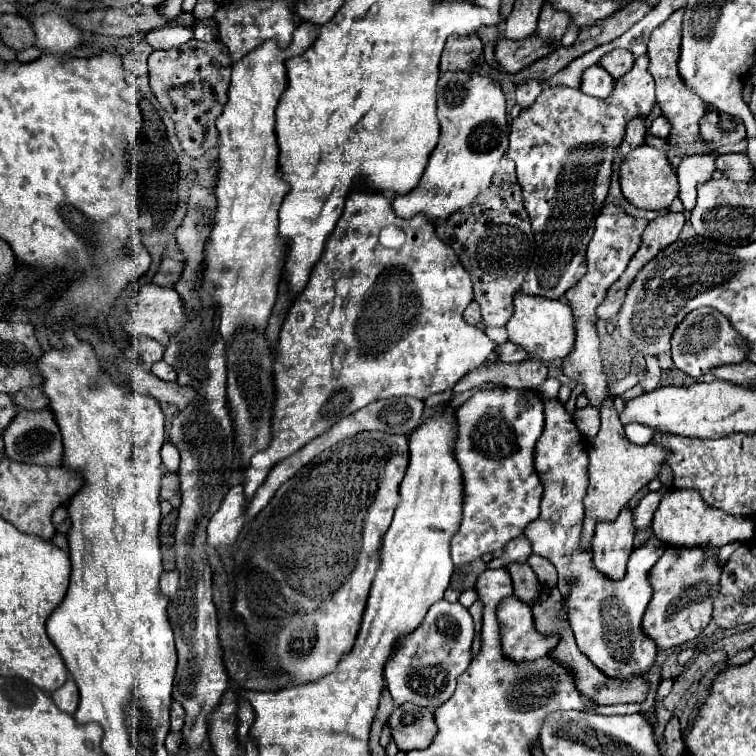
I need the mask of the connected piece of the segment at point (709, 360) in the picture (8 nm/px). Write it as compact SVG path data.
M700 307L690 311L684 317L684 321L674 329L670 343L672 343L670 353L676 369L684 371L696 381L702 379L706 373L714 371L716 367L742 363L748 357L748 343L740 339L740 333L734 331L732 323L724 315L720 315L720 311L710 307Z

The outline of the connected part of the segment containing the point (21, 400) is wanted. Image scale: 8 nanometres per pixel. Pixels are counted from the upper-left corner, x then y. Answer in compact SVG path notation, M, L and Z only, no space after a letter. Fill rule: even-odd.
M26 387L14 395L14 403L18 409L30 409L30 411L40 411L48 407L48 397L40 387Z

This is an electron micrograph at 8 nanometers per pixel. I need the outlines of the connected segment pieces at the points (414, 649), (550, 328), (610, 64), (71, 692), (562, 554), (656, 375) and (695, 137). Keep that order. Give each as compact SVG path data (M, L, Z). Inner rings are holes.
M448 601L434 603L418 631L404 635L404 639L396 643L396 651L392 651L392 659L388 659L384 667L384 677L394 703L414 703L432 709L444 705L456 689L458 675L464 673L472 663L472 639L474 623L464 605Z
M518 291L514 295L514 315L510 319L510 323L506 325L508 331L508 339L520 347L524 347L532 357L540 357L542 361L554 361L554 359L562 359L564 355L568 355L568 351L574 345L574 317L572 317L572 309L568 307L566 301L560 299L540 299L540 295L524 295L522 291Z
M624 49L610 51L604 55L604 59L600 59L600 67L604 67L614 79L622 77L628 69L632 69L632 65L634 65L634 55Z
M68 679L60 689L56 689L52 693L52 699L54 699L58 709L66 711L68 715L74 715L74 711L78 707L78 687L76 687L76 683L72 679Z
M558 399L544 401L546 425L536 443L534 467L544 483L544 497L540 515L528 523L524 535L532 543L536 555L552 561L558 573L557 588L568 607L568 619L578 643L578 649L608 677L624 679L628 675L646 673L656 655L656 643L642 631L642 615L652 597L652 583L648 579L652 565L664 555L666 543L658 537L648 537L636 547L628 559L626 575L620 583L604 579L592 563L592 547L580 547L584 518L584 491L586 491L586 467L588 453L582 433L572 423L572 415L566 413ZM568 589L568 593L566 593Z
M647 355L645 356L645 361L647 373L645 378L640 381L640 385L643 387L644 392L647 393L658 387L663 370L659 367L656 356Z
M684 9L674 11L668 21L664 21L660 27L656 27L650 35L648 43L648 57L650 57L650 73L656 81L656 101L662 109L662 115L672 123L672 133L668 141L672 145L680 145L674 149L674 155L702 155L708 153L708 149L702 145L700 133L698 133L698 121L706 113L706 103L690 93L678 75L678 57L680 57L680 35L682 35L682 15Z

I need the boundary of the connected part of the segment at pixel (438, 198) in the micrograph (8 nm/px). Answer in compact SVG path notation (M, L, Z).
M466 71L440 73L436 113L440 119L440 141L430 155L426 171L416 189L408 195L396 195L392 201L396 215L404 219L416 213L426 213L430 221L436 217L446 219L460 207L470 205L488 187L508 147L506 97L500 85L486 75Z

